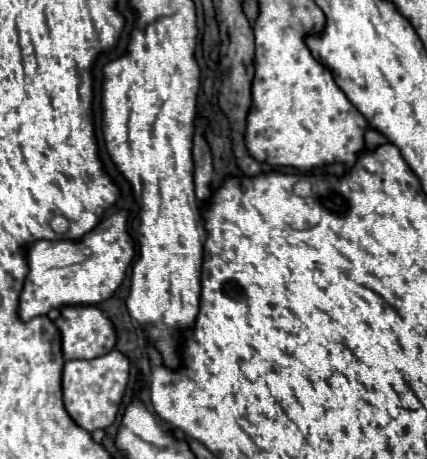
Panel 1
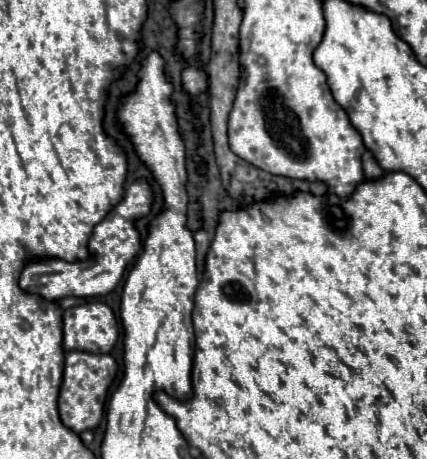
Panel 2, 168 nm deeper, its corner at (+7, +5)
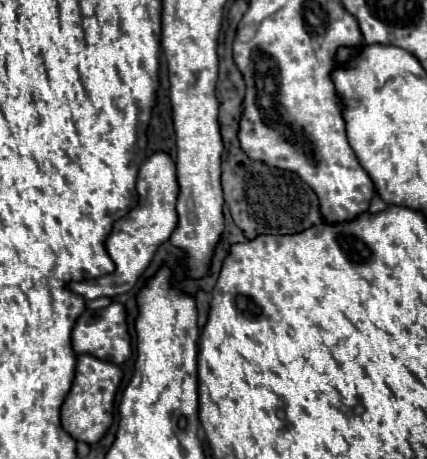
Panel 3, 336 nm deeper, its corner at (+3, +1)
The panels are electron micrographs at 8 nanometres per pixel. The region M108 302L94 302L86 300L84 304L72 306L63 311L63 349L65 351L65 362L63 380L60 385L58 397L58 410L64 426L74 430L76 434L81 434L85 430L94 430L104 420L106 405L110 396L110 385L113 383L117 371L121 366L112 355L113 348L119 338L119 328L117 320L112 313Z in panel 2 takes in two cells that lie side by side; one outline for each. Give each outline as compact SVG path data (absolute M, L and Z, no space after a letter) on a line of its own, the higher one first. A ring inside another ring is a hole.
M86 300L84 304L72 306L63 311L63 349L71 351L91 352L92 354L112 353L119 338L117 320L108 302Z
M84 351L65 353L63 380L58 397L58 410L64 426L81 434L85 430L94 430L104 420L106 405L110 396L110 385L121 366L112 353L92 354Z

